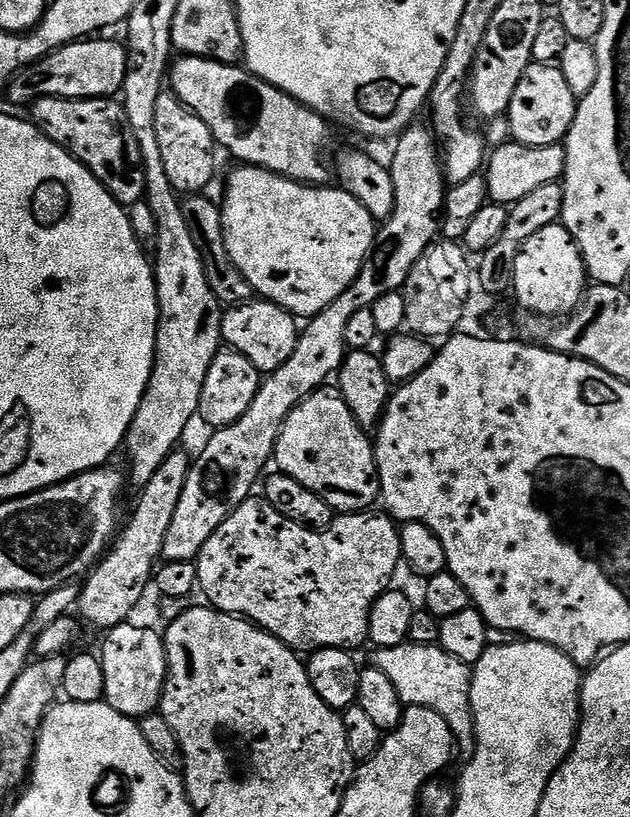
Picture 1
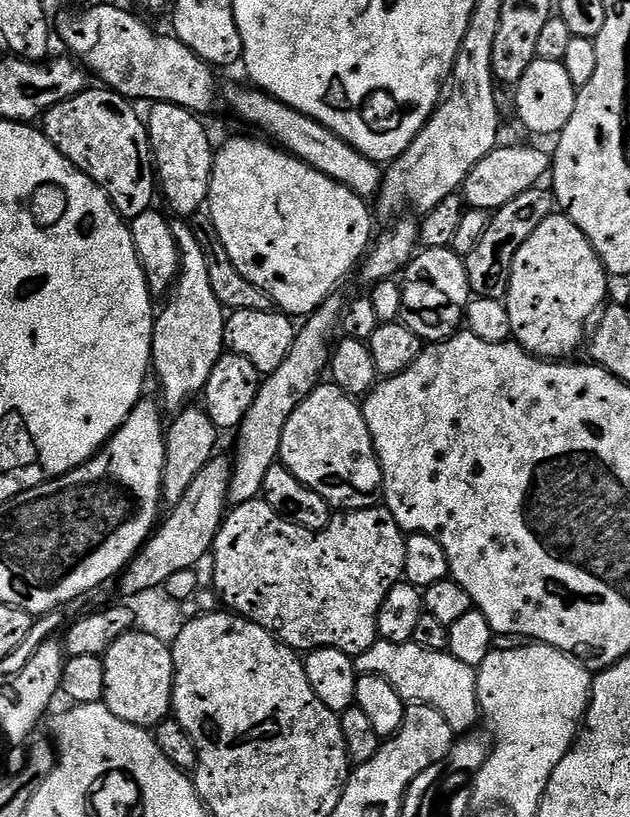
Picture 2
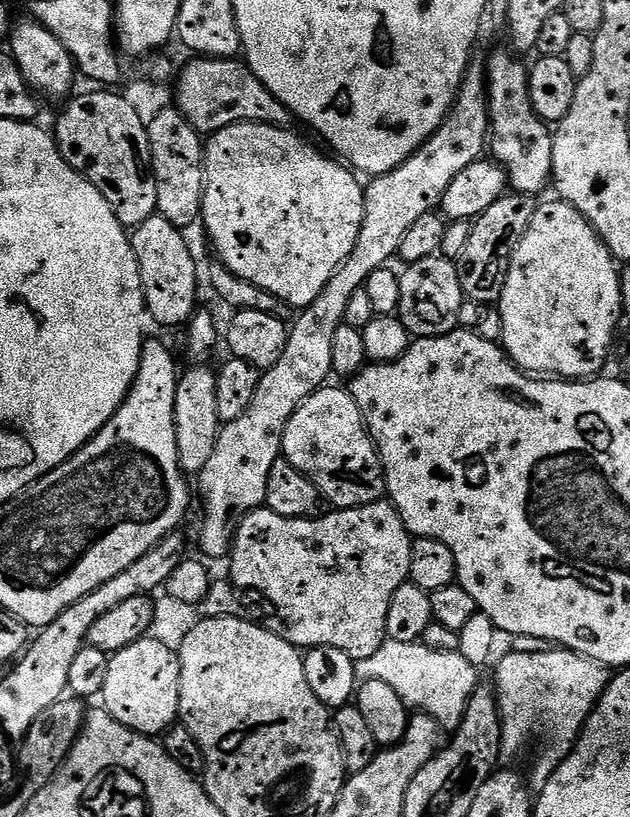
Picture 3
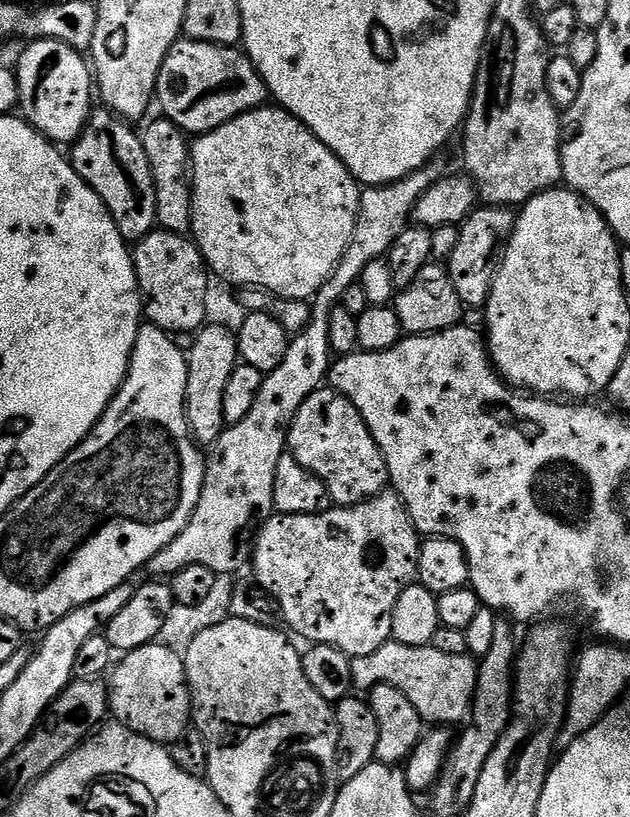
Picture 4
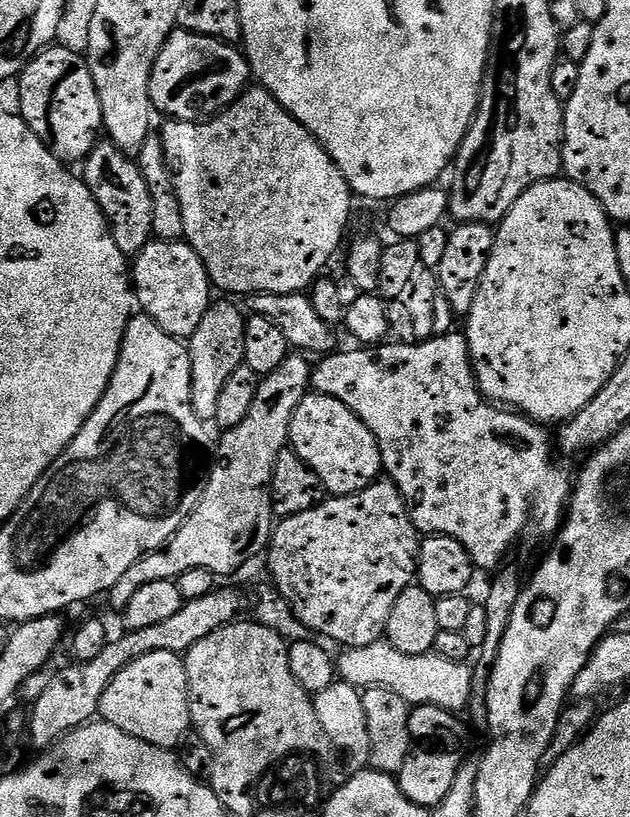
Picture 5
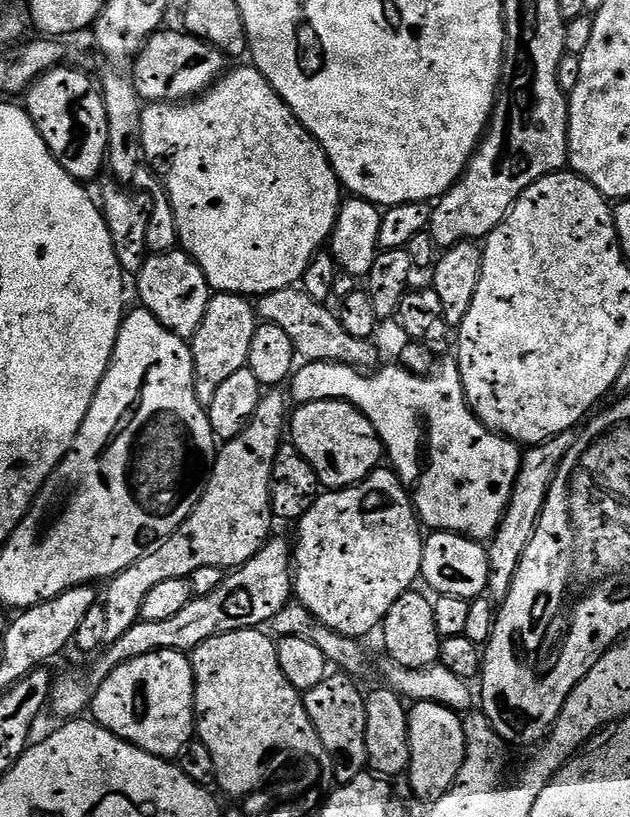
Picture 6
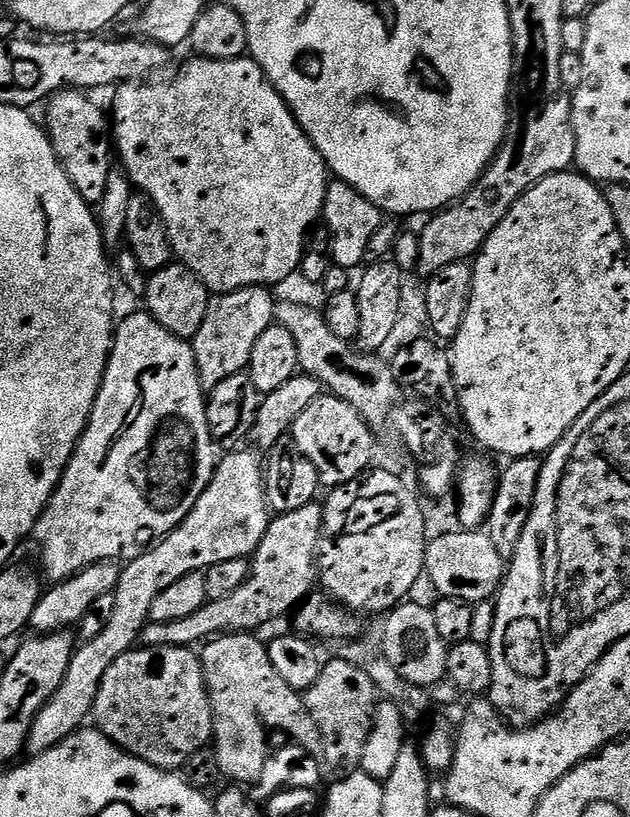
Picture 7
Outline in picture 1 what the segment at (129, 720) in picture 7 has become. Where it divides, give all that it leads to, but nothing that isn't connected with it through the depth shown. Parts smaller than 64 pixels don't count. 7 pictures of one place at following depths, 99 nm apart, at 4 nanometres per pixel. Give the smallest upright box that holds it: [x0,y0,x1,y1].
[98,622,168,718]

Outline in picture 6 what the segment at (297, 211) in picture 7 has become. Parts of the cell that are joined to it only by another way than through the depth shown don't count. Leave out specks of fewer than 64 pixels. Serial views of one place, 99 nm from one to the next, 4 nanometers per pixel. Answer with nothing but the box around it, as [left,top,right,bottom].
[140,66,342,298]

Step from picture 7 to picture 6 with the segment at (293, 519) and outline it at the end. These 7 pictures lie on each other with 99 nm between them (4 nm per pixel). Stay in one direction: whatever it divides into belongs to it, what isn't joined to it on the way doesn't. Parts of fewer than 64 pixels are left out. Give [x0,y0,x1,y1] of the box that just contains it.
[50,539,294,718]

